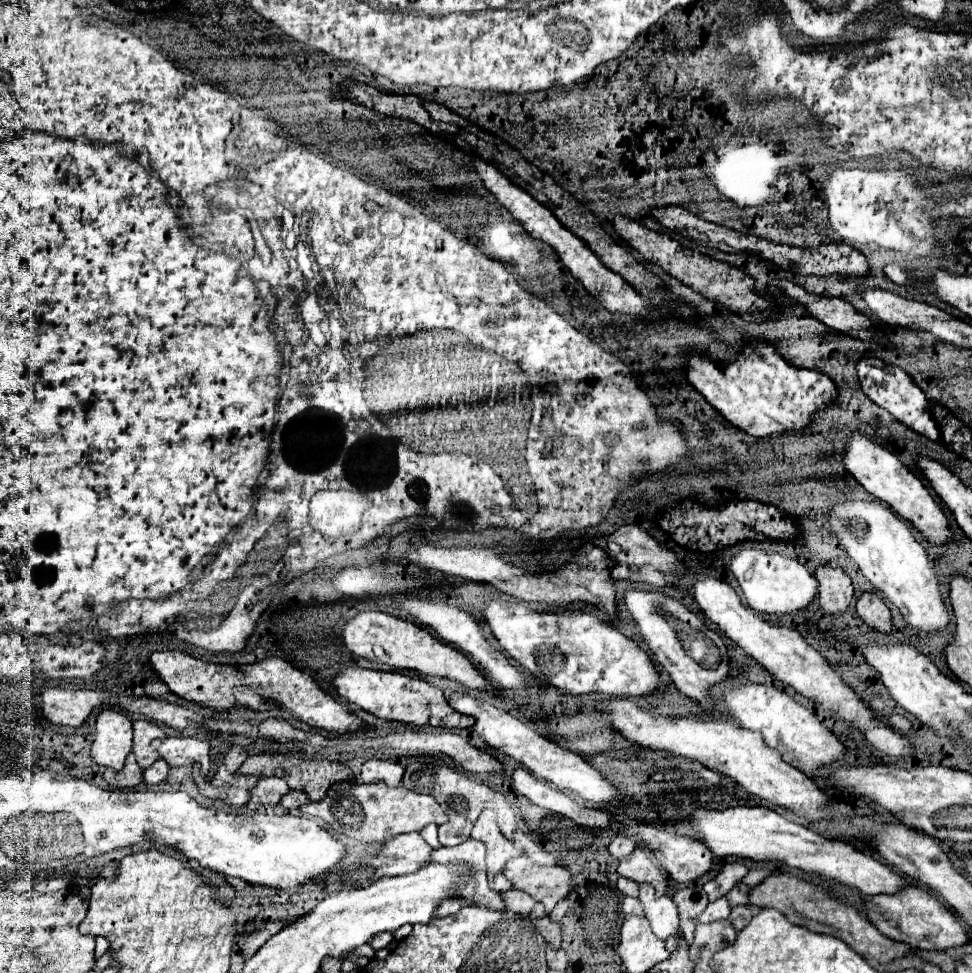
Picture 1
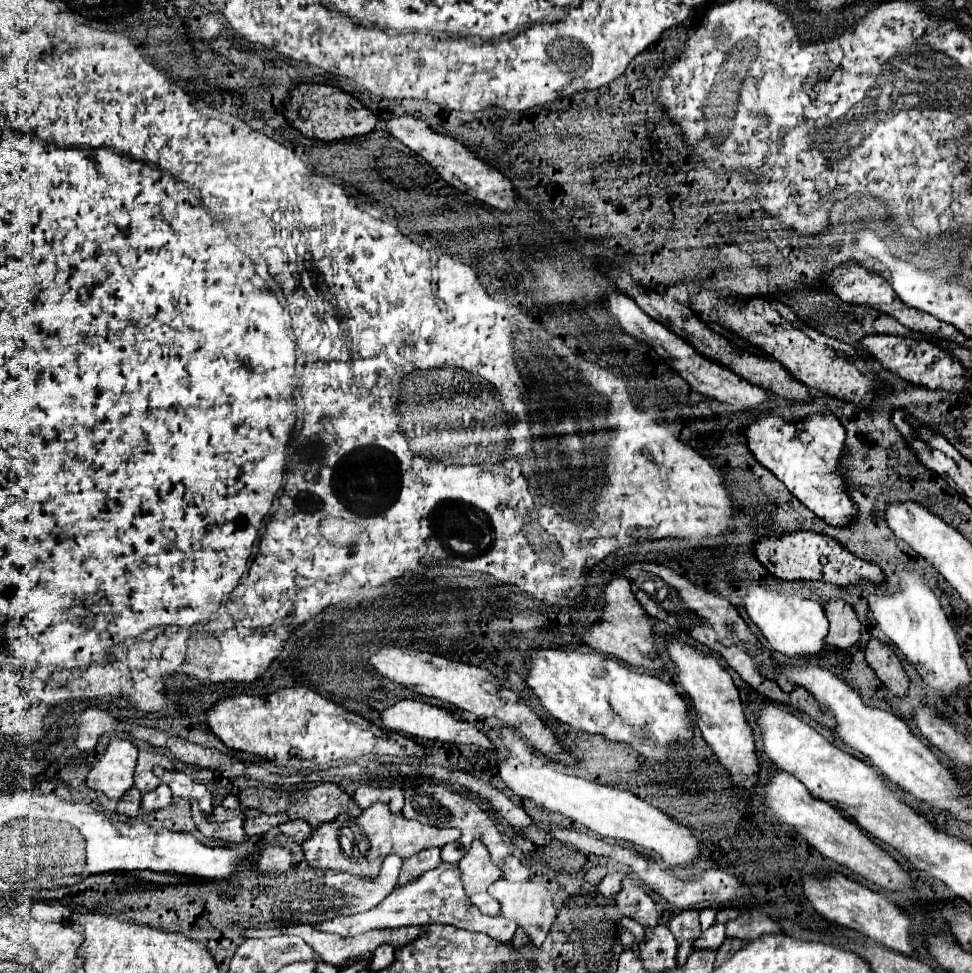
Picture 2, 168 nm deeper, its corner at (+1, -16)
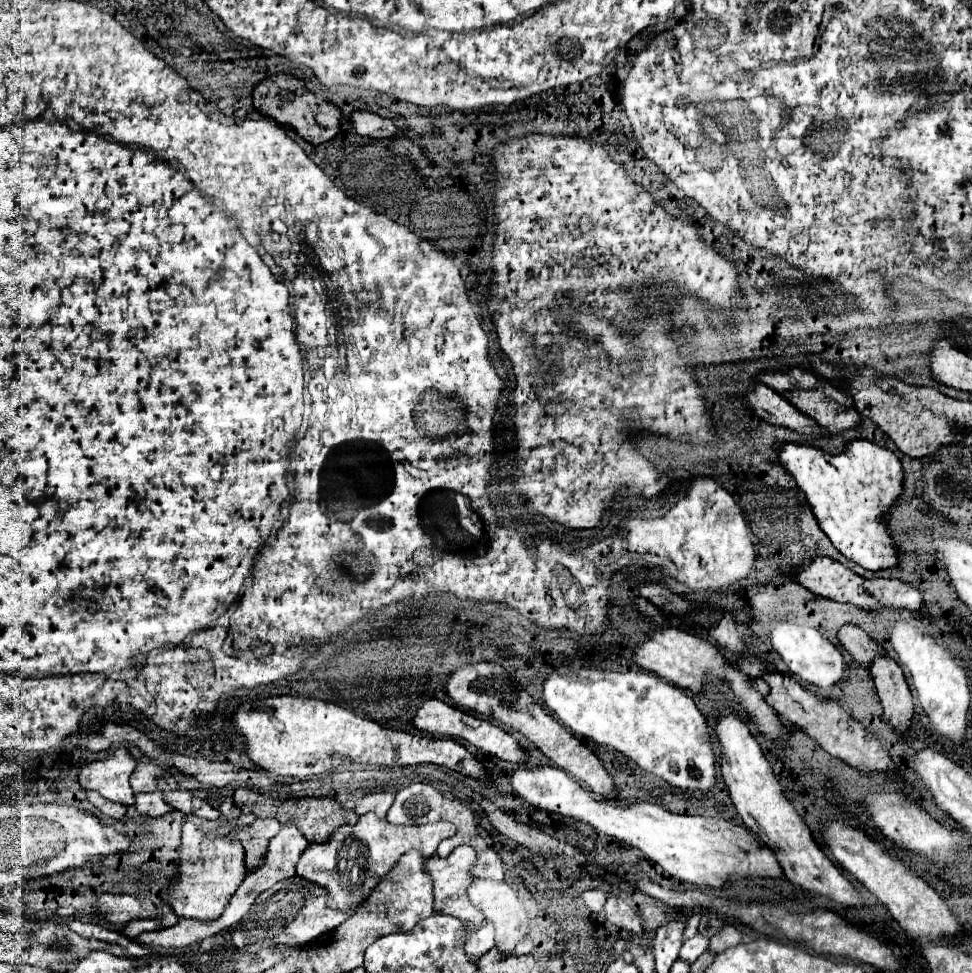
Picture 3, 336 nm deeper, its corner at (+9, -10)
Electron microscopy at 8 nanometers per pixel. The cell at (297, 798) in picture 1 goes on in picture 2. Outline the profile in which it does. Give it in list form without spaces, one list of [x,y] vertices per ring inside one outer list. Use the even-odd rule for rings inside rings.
[[[289,820],[289,822],[281,824],[281,826],[279,826],[279,830],[281,830],[283,834],[289,834],[295,842],[299,842],[299,844],[301,844],[301,842],[309,836],[311,826],[309,826],[305,820]]]

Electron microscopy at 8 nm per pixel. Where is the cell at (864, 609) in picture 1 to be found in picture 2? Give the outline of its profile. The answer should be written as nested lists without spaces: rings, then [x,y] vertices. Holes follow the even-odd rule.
[[[869,640],[865,652],[867,652],[867,662],[875,670],[879,680],[887,688],[891,688],[897,696],[903,696],[909,686],[909,678],[893,648],[881,640]]]

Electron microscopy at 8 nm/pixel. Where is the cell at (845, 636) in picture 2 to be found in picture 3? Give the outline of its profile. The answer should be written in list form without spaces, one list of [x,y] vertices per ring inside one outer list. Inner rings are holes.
[[[851,624],[839,628],[837,638],[839,638],[841,646],[843,646],[843,648],[859,662],[859,666],[865,668],[865,670],[869,670],[869,666],[871,666],[871,662],[873,662],[875,656],[885,656],[885,654],[887,654],[887,652],[881,648],[879,642],[871,640],[861,628],[851,626]]]

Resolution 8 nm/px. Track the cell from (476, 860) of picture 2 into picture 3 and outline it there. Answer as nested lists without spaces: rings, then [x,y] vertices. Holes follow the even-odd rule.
[[[459,846],[455,848],[447,858],[439,858],[439,856],[431,856],[425,862],[425,872],[431,876],[433,880],[433,910],[437,914],[447,914],[447,916],[455,916],[461,924],[463,924],[463,932],[457,938],[459,944],[467,942],[467,932],[469,930],[477,930],[483,924],[483,914],[479,914],[479,910],[475,910],[475,906],[471,906],[469,898],[467,898],[467,886],[471,884],[473,876],[471,876],[471,868],[475,864],[475,850],[471,846]]]

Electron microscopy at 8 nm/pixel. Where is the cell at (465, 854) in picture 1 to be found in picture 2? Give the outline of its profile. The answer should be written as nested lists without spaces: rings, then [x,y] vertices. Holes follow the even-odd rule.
[[[441,862],[437,868],[421,874],[417,880],[411,880],[403,886],[397,886],[379,906],[375,906],[369,912],[363,914],[353,914],[348,917],[335,917],[329,922],[316,924],[314,927],[323,932],[333,932],[333,934],[351,938],[363,932],[369,932],[373,928],[383,930],[383,928],[397,928],[397,926],[425,926],[425,924],[451,924],[457,928],[465,928],[471,932],[485,932],[495,940],[509,942],[517,930],[515,920],[507,920],[503,914],[497,916],[487,916],[483,914],[475,904],[467,900],[463,880],[461,880],[461,870],[457,864]]]

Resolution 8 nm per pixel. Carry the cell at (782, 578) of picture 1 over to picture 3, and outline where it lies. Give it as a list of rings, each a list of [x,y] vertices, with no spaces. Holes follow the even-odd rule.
[[[793,620],[779,622],[779,624],[775,624],[775,628],[771,632],[771,644],[779,652],[783,662],[789,666],[789,670],[797,678],[801,678],[809,684],[813,684],[817,688],[829,688],[843,680],[843,672],[845,672],[843,656],[827,638],[823,638],[819,634],[817,628],[807,628]]]

